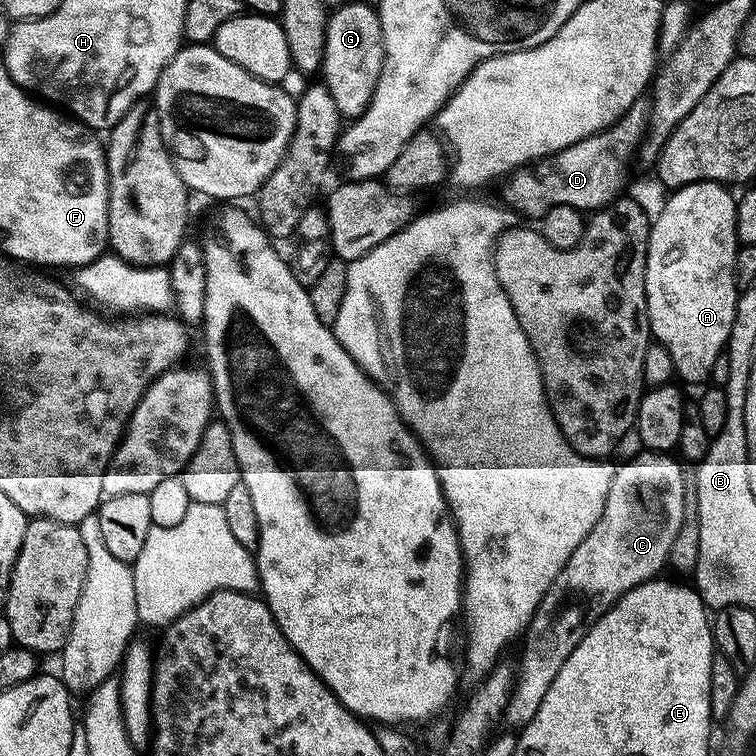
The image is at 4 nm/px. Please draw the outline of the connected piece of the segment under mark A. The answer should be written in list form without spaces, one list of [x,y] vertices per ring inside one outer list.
[[[699,180],[683,184],[654,216],[648,229],[648,257],[644,271],[644,289],[648,307],[648,331],[651,339],[670,350],[670,359],[679,379],[703,385],[711,377],[714,362],[726,352],[736,313],[736,201],[729,189],[717,180]]]

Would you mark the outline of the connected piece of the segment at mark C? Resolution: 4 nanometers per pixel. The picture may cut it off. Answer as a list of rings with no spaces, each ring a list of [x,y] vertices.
[[[641,451],[641,456],[628,460],[624,465],[616,468],[614,478],[610,482],[610,494],[606,494],[606,506],[602,518],[578,542],[578,550],[570,554],[566,566],[554,578],[550,590],[542,598],[542,602],[536,607],[532,615],[532,621],[528,623],[523,633],[524,649],[518,659],[518,671],[516,684],[512,687],[512,697],[504,711],[502,720],[505,725],[517,724],[523,726],[529,724],[542,706],[542,698],[546,698],[546,690],[550,690],[550,682],[558,678],[558,670],[566,666],[566,658],[574,654],[574,646],[582,642],[582,638],[630,590],[634,590],[647,580],[657,579],[660,572],[669,563],[672,555],[672,547],[678,538],[680,528],[686,522],[684,516],[684,472],[680,469],[681,461],[675,455],[666,452]]]

